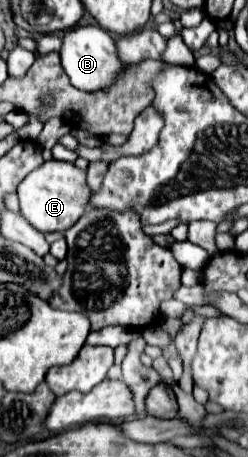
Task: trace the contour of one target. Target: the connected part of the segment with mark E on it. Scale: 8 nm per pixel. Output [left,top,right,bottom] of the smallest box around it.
[18,159,92,233]

